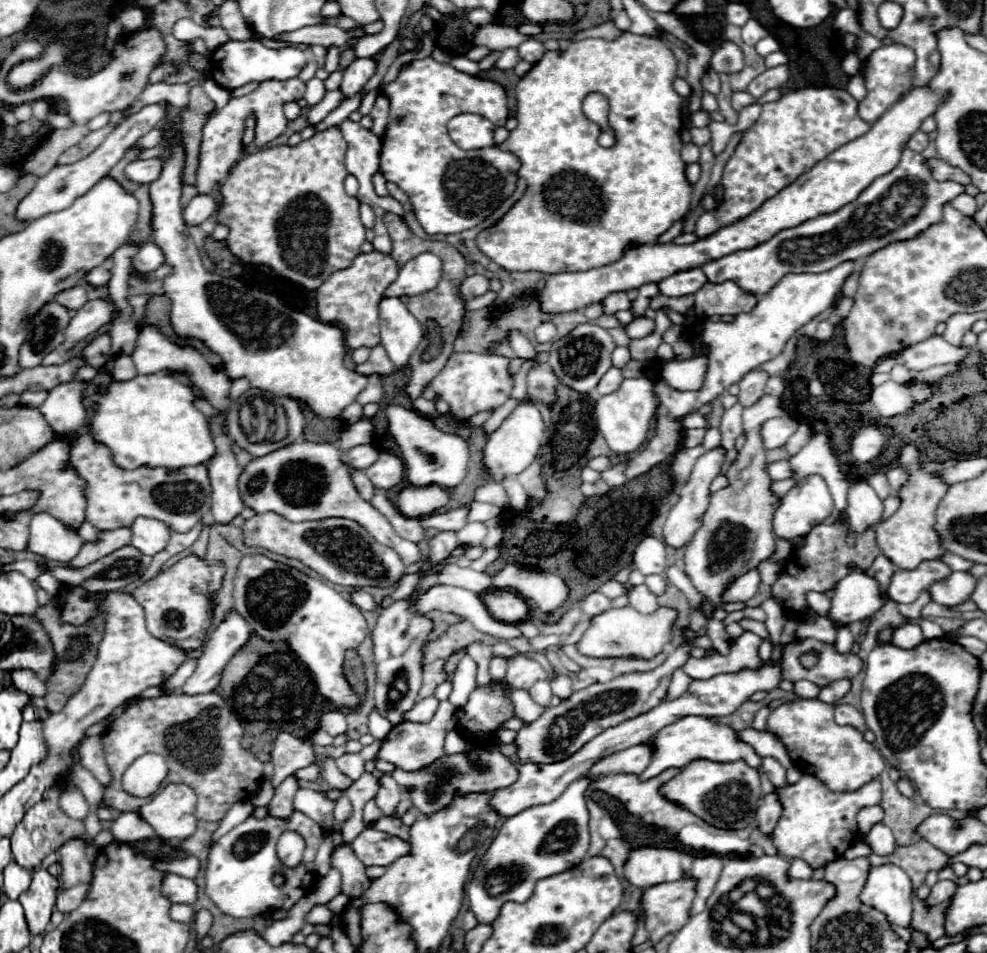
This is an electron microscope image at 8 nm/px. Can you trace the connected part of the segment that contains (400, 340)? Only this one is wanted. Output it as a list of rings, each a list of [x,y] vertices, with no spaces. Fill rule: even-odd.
[[[400,299],[380,301],[380,329],[382,345],[396,365],[396,369],[406,369],[410,355],[422,341],[422,327],[418,319],[402,305]]]

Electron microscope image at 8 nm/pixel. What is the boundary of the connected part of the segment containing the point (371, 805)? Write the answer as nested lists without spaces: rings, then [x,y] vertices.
[[[370,799],[366,805],[364,805],[364,823],[372,823],[376,819],[382,817],[382,811],[376,807],[374,799]]]

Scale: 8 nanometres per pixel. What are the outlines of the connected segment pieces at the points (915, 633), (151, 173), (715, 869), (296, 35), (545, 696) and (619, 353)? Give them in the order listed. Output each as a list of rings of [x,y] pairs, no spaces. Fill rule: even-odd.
[[[905,623],[892,636],[891,643],[903,649],[912,649],[923,642],[923,633],[919,625]]]
[[[146,159],[146,161],[132,161],[124,173],[130,181],[134,183],[152,183],[154,179],[158,179],[160,175],[160,167],[162,167],[162,159]]]
[[[708,855],[708,857],[696,857],[694,865],[686,871],[686,877],[696,877],[698,879],[698,889],[696,889],[696,899],[692,913],[700,913],[706,907],[706,899],[712,895],[718,877],[722,871],[722,859],[718,855]]]
[[[318,23],[312,27],[302,27],[296,31],[290,31],[288,35],[276,35],[276,41],[284,41],[290,45],[340,45],[344,47],[350,37],[364,37],[362,29],[340,29],[332,23]]]
[[[538,681],[532,689],[530,689],[530,695],[536,703],[540,703],[542,707],[548,707],[550,705],[550,699],[552,699],[552,689],[550,689],[550,683],[548,681]]]
[[[616,347],[614,353],[612,353],[612,365],[618,367],[618,369],[622,369],[630,359],[632,357],[630,357],[630,351],[626,347]]]

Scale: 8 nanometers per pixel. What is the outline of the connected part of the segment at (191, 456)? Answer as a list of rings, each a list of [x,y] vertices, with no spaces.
[[[154,373],[154,375],[138,375],[130,381],[114,381],[108,387],[106,395],[92,393],[90,401],[98,403],[98,409],[92,411],[92,435],[96,441],[108,445],[114,453],[116,465],[124,469],[136,469],[140,465],[150,467],[166,467],[166,469],[180,469],[186,465],[198,465],[208,461],[214,453],[214,439],[210,425],[202,411],[194,405],[198,393],[190,387],[180,383],[176,377],[168,373]]]

